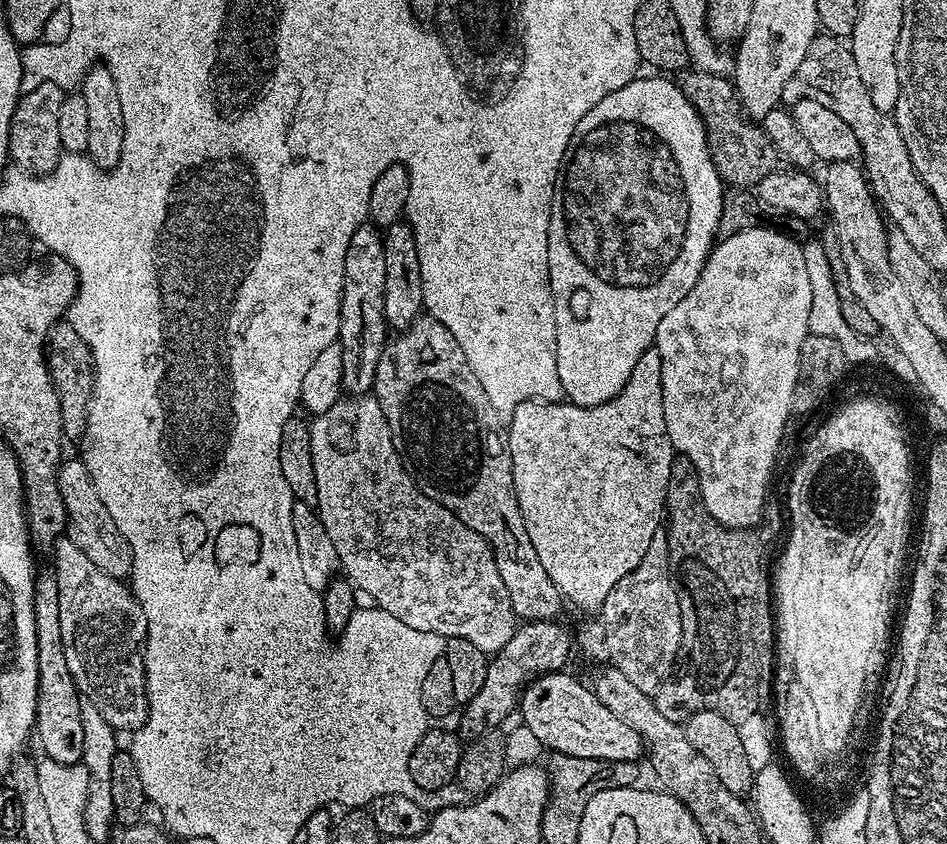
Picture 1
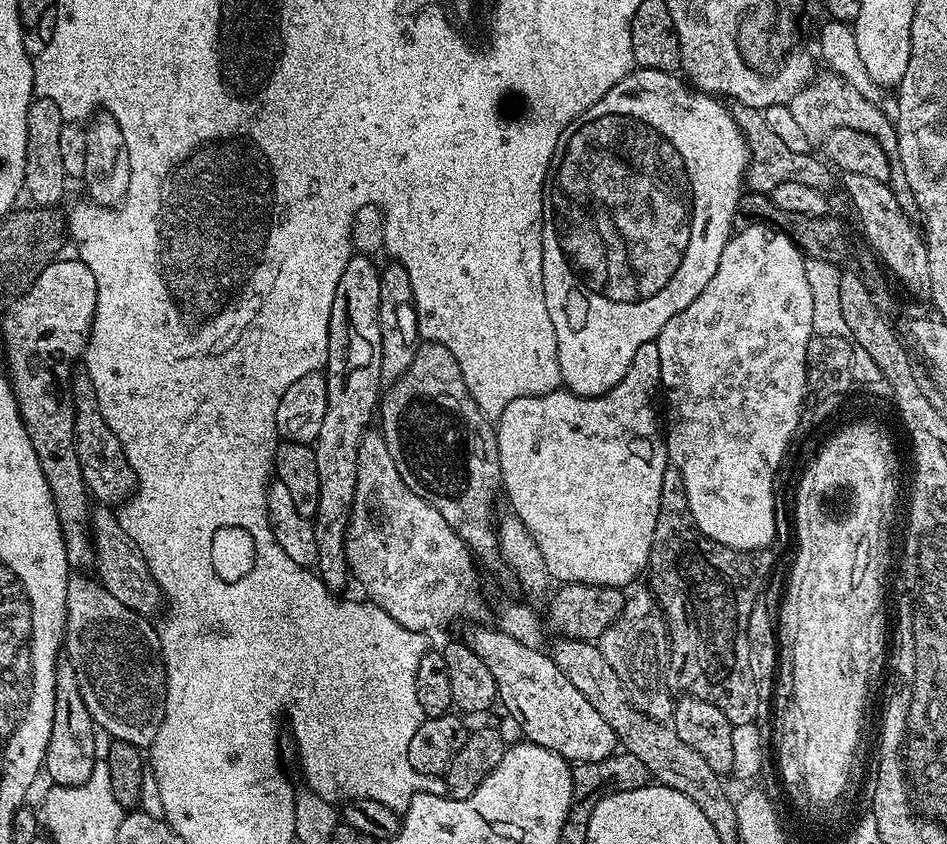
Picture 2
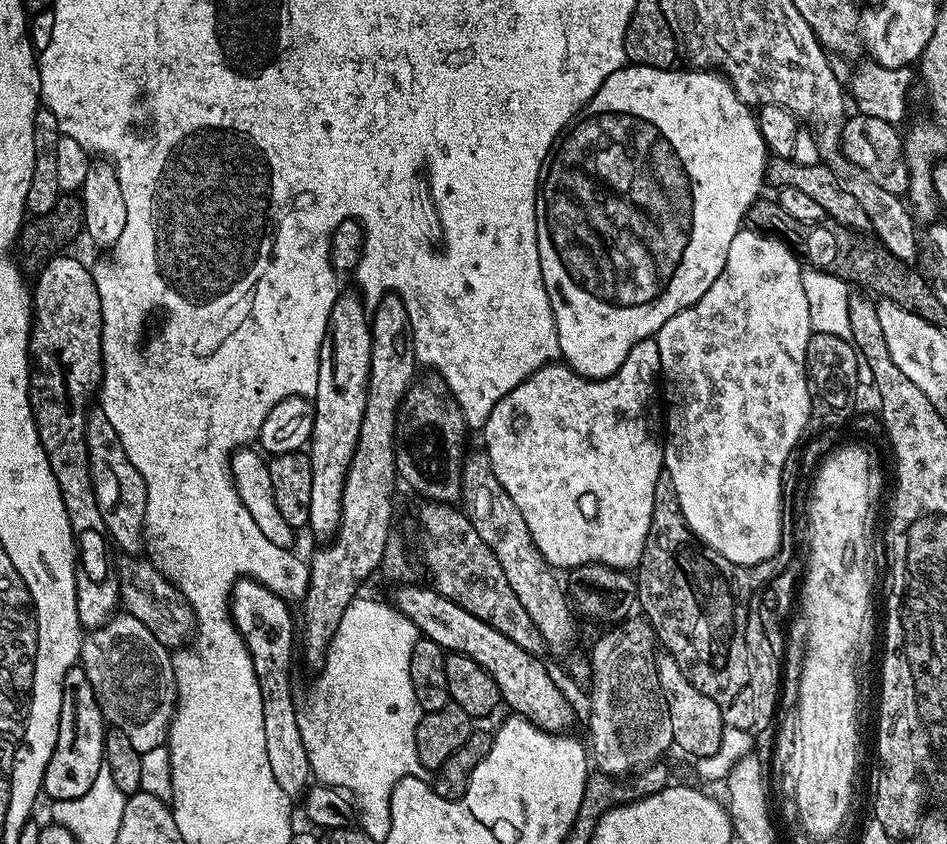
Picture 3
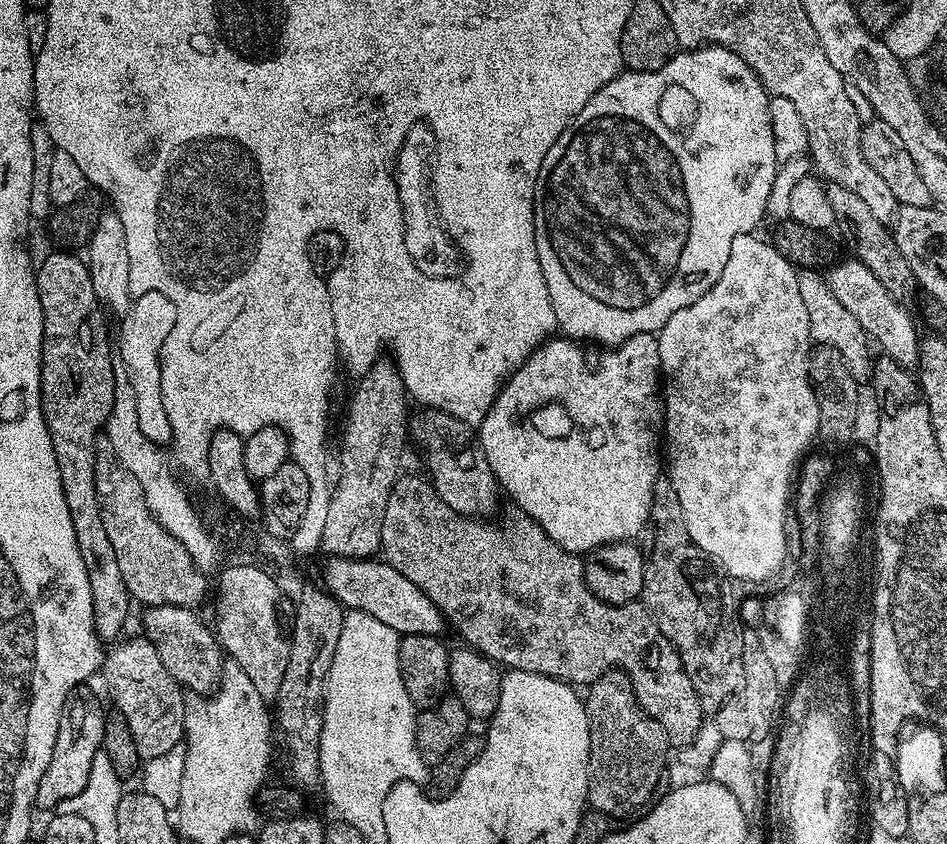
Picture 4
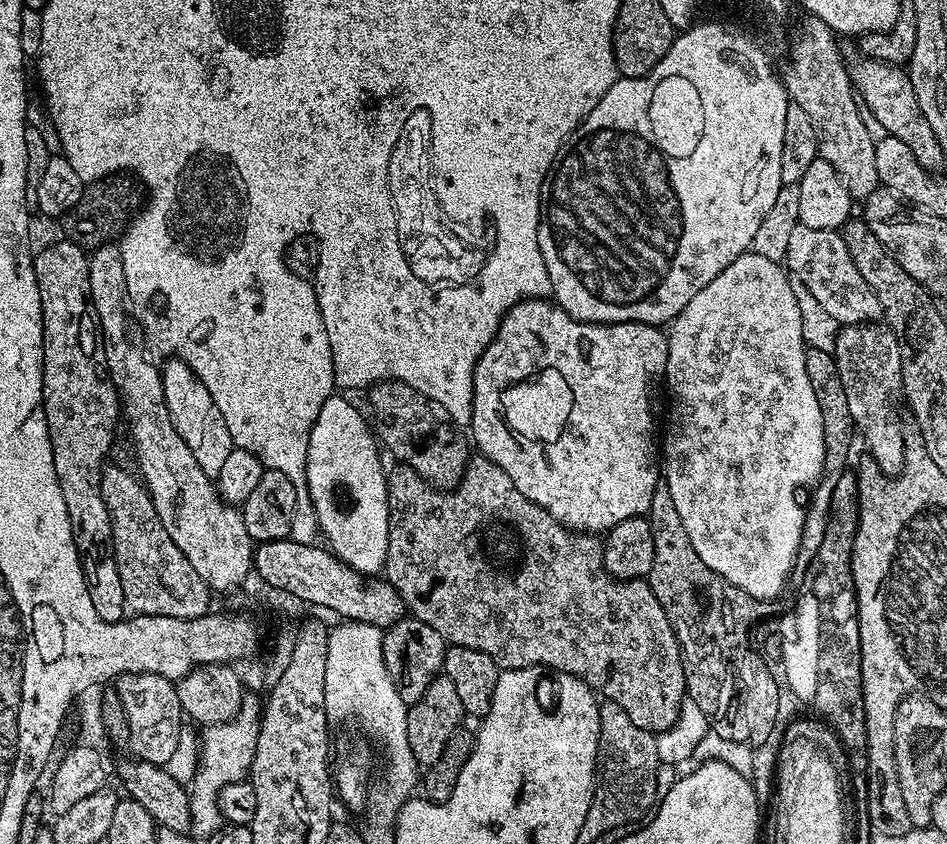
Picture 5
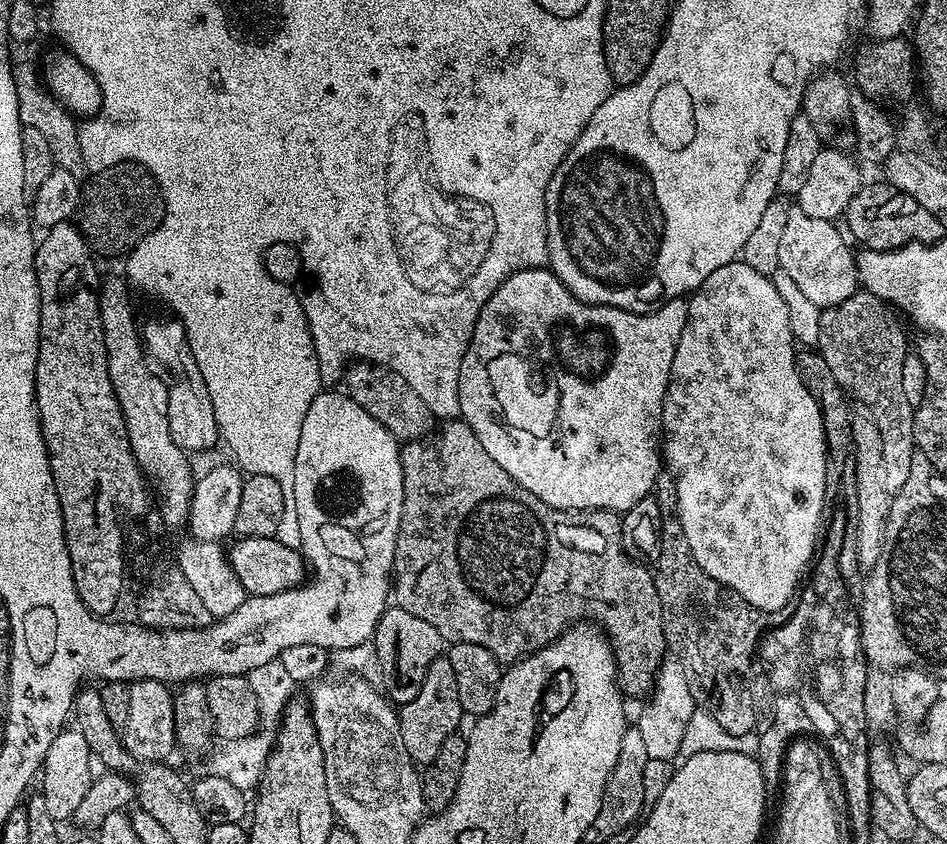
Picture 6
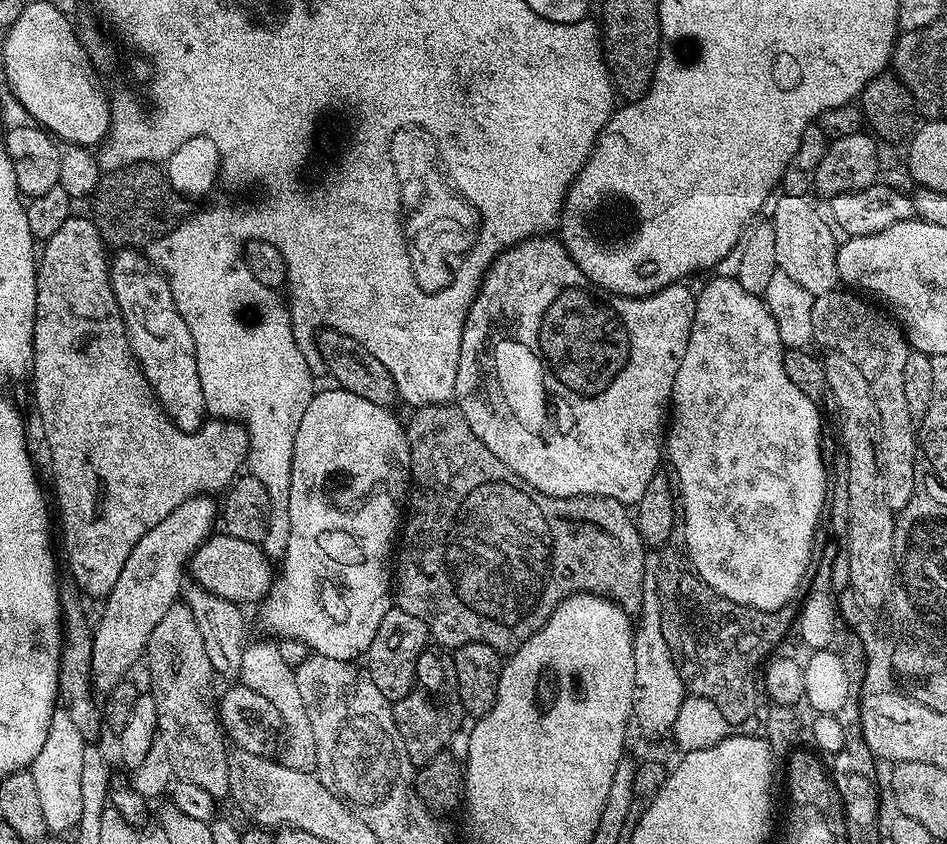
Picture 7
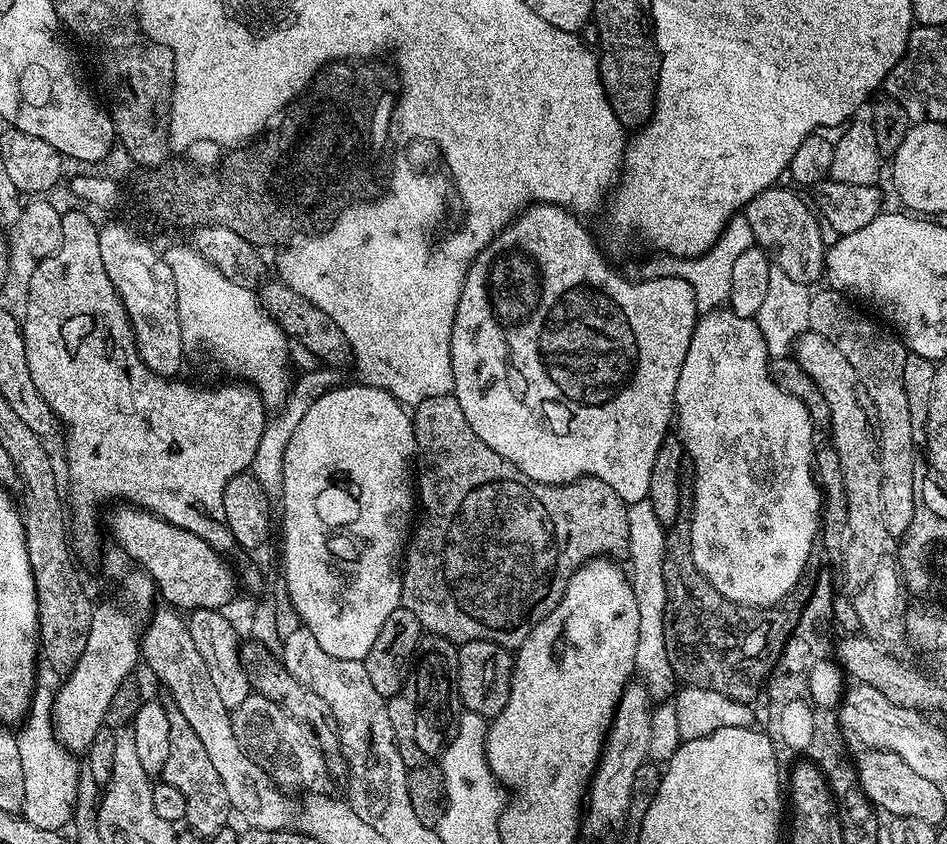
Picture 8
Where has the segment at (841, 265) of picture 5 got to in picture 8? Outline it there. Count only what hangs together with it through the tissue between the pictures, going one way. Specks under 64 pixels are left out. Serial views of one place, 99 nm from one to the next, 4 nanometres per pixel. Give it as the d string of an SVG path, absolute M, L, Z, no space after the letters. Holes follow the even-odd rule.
M773 186L758 194L744 205L742 215L750 222L753 241L768 253L775 267L790 274L794 282L815 285L815 280L824 276L825 229L809 201L807 204L802 197L795 196L791 187L780 187Z

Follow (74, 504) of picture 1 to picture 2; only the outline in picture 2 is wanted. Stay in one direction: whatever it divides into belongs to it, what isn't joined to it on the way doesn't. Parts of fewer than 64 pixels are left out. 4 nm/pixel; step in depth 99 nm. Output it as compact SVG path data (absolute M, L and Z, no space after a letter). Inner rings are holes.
M100 506L97 509L97 512L95 509L90 516L90 540L94 545L94 552L96 548L97 573L95 572L95 575L101 586L110 590L110 594L114 594L114 598L118 598L118 602L130 606L130 610L134 610L138 614L151 617L152 611L159 604L161 607L162 593L148 572L146 558L142 558L138 546L134 546L130 534L126 534L126 530L122 530L119 515L108 506Z

